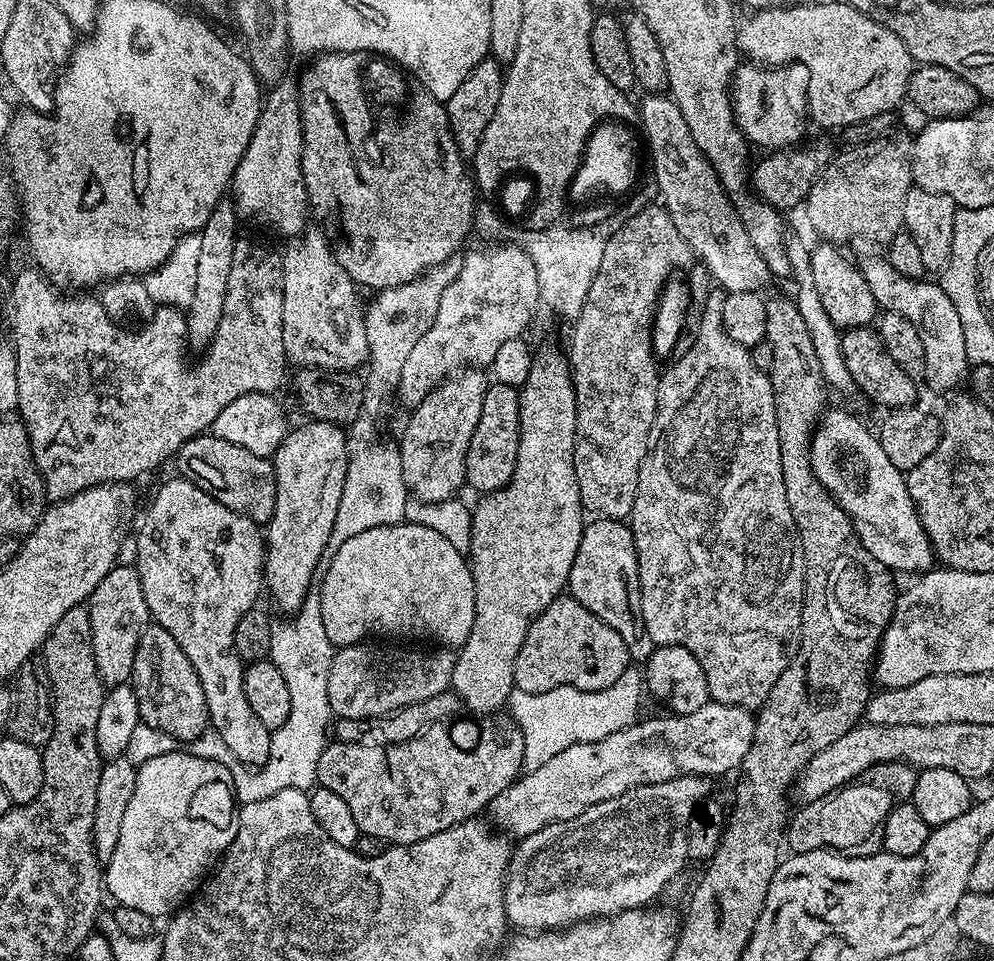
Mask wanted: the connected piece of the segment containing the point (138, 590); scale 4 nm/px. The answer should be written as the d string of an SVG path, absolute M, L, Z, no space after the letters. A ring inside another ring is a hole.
M117 563L94 586L88 595L86 607L90 614L90 638L94 646L94 662L98 666L100 680L108 688L129 683L134 670L134 654L138 650L140 636L150 623L146 594L142 594L142 582L131 563Z

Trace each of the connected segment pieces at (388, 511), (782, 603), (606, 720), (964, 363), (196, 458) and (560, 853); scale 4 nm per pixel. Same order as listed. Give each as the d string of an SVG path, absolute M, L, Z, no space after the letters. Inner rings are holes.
M451 261L428 268L422 275L416 276L408 283L394 288L381 289L369 305L365 307L364 325L368 344L368 361L364 374L362 406L357 420L350 425L348 437L348 469L346 470L346 486L342 486L342 502L338 502L338 518L334 518L334 530L330 530L330 542L326 542L326 550L322 550L322 561L327 562L338 554L342 542L354 538L354 534L362 534L362 530L374 530L374 526L390 526L405 523L406 504L410 493L406 486L406 478L402 474L402 458L400 449L395 443L380 440L380 428L377 421L381 418L384 407L388 404L390 392L395 393L400 386L403 363L422 334L426 334L433 325L434 317L438 314L441 301L441 291L452 281L454 266Z
M709 291L694 346L690 346L690 351L683 358L674 361L671 365L673 368L663 369L658 386L656 417L652 423L652 432L648 435L648 452L638 470L638 494L634 498L630 527L638 558L640 609L653 645L681 644L690 650L706 674L708 694L715 703L758 710L766 702L770 690L774 690L774 682L778 682L782 670L786 670L796 652L804 597L804 555L794 514L790 514L790 502L786 502L786 482L782 482L782 454L778 442L774 390L768 380L768 373L754 366L750 349L734 342L734 338L726 334L722 322L724 297L723 291Z
M629 666L614 682L602 690L578 690L574 686L558 686L538 694L513 691L508 698L507 711L520 728L524 743L524 765L529 772L550 762L554 754L562 754L575 744L598 742L626 726L636 723L640 712L640 699L645 699L646 685L641 669Z
M864 252L855 257L854 263L862 270L862 278L874 294L877 305L884 312L902 314L914 322L914 330L922 337L922 346L926 350L925 385L929 384L936 392L948 392L960 384L960 379L970 372L970 361L966 354L966 334L962 334L962 318L958 318L958 310L954 310L954 302L944 292L939 283L931 284L931 279L906 278L890 266L890 262L880 253Z
M201 434L190 438L176 451L175 464L177 470L180 471L177 473L183 479L194 482L194 486L198 486L198 490L206 490L206 494L210 494L210 498L222 502L222 506L226 506L226 510L234 510L234 514L242 514L261 526L267 525L268 521L272 519L276 501L276 479L274 478L274 466L269 457L255 456L250 454L250 450L246 450L234 442L226 442L211 434Z
M679 776L670 782L643 784L626 790L626 794L618 794L618 798L598 802L574 818L557 820L523 837L513 847L508 874L504 877L507 923L517 924L520 930L564 930L569 924L616 916L631 908L651 905L651 900L686 865L688 823L697 811L696 803L707 794L708 784L702 776Z

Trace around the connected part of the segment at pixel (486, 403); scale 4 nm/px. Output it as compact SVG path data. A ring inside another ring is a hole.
M489 383L486 399L482 401L482 415L470 446L466 446L466 470L464 479L467 487L477 488L477 493L493 492L504 488L514 474L518 456L518 434L520 433L520 394L517 389L505 384Z

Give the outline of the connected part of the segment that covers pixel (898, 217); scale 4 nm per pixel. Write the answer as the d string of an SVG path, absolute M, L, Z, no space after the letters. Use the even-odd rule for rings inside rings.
M889 134L865 144L845 147L845 152L837 151L828 164L812 182L808 191L806 209L808 220L814 231L825 241L837 246L851 236L873 236L876 240L893 240L904 228L904 207L906 194L914 187L912 179L912 142L913 137Z

